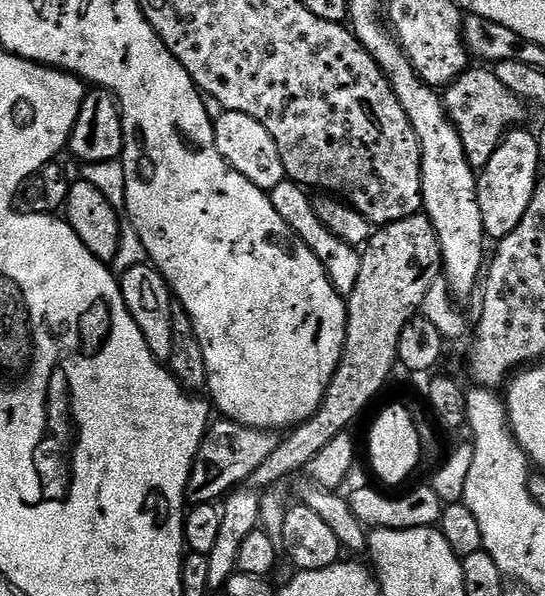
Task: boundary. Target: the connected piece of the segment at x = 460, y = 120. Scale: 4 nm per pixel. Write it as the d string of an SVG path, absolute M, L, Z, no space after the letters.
M487 67L468 68L467 72L446 86L442 99L447 116L455 124L455 130L465 147L467 161L476 171L483 170L493 151L497 151L500 141L516 127L522 126L529 112L524 101L513 95L513 91L509 91L509 87L505 87L505 83L501 83L495 72Z

